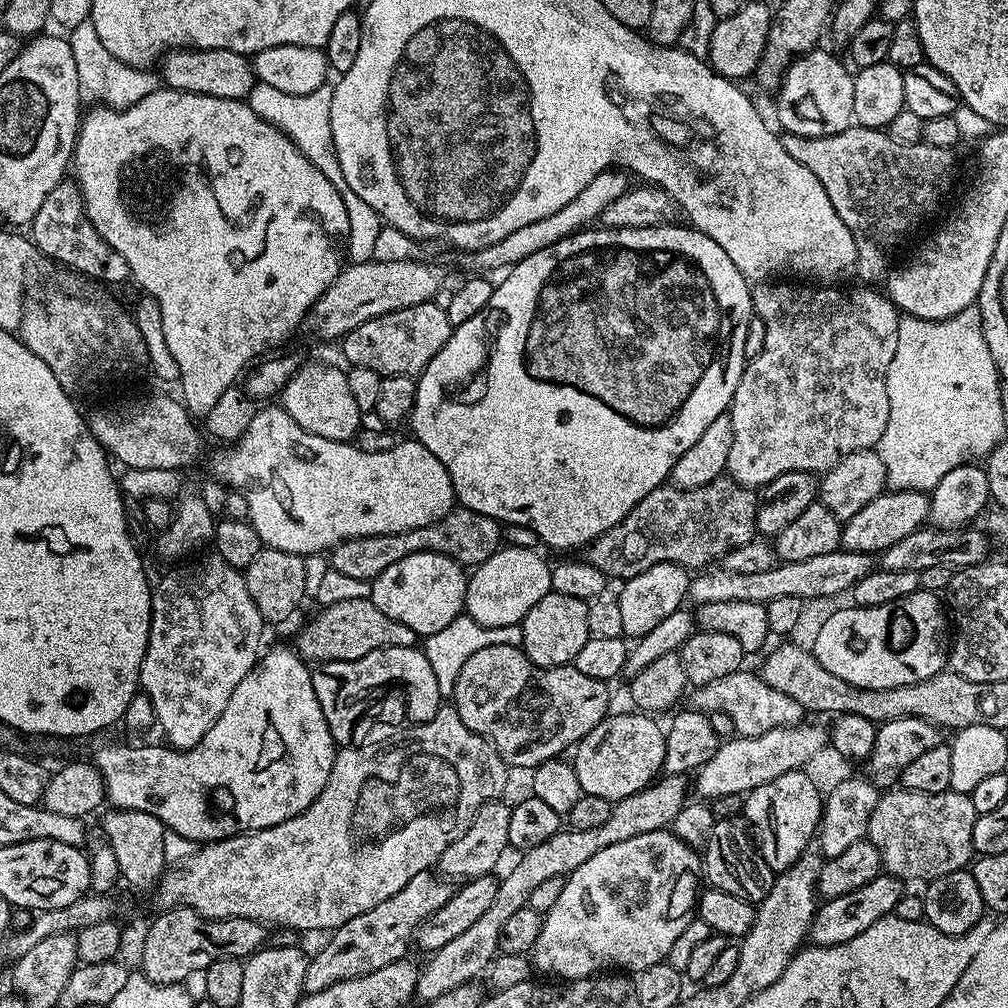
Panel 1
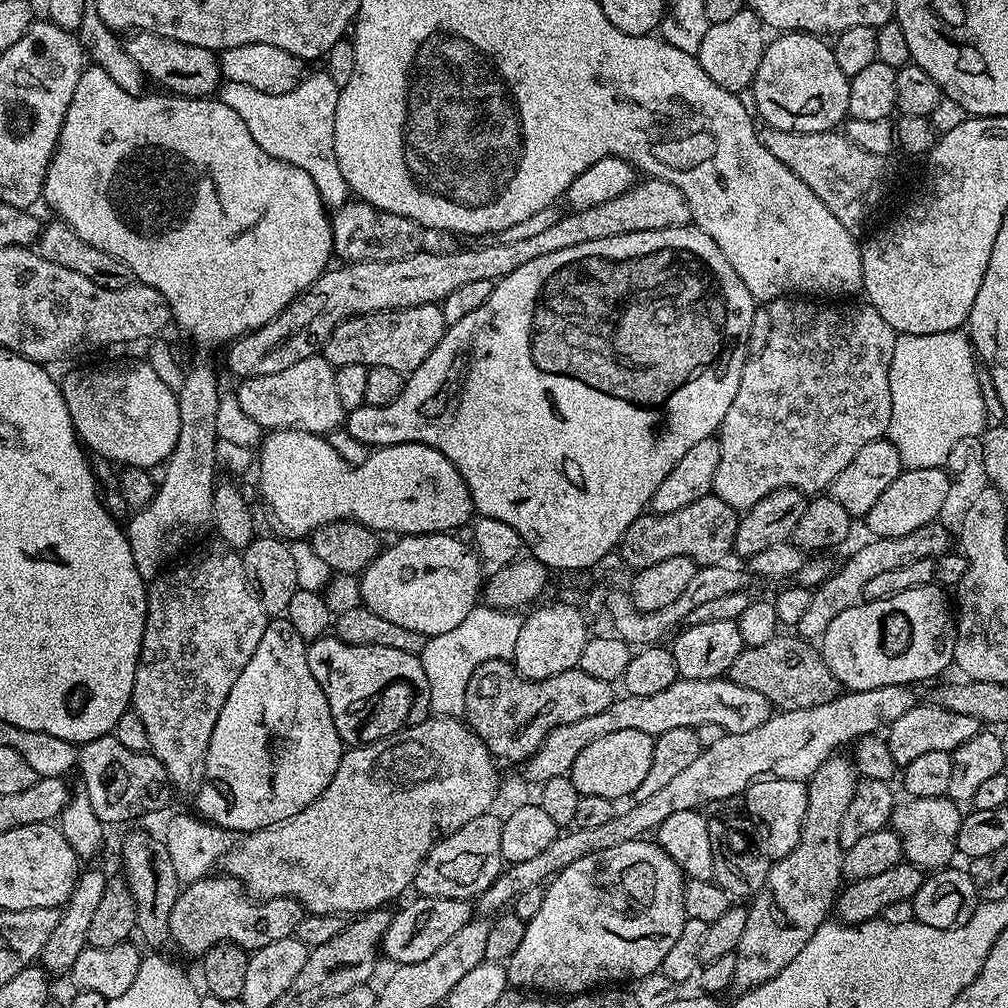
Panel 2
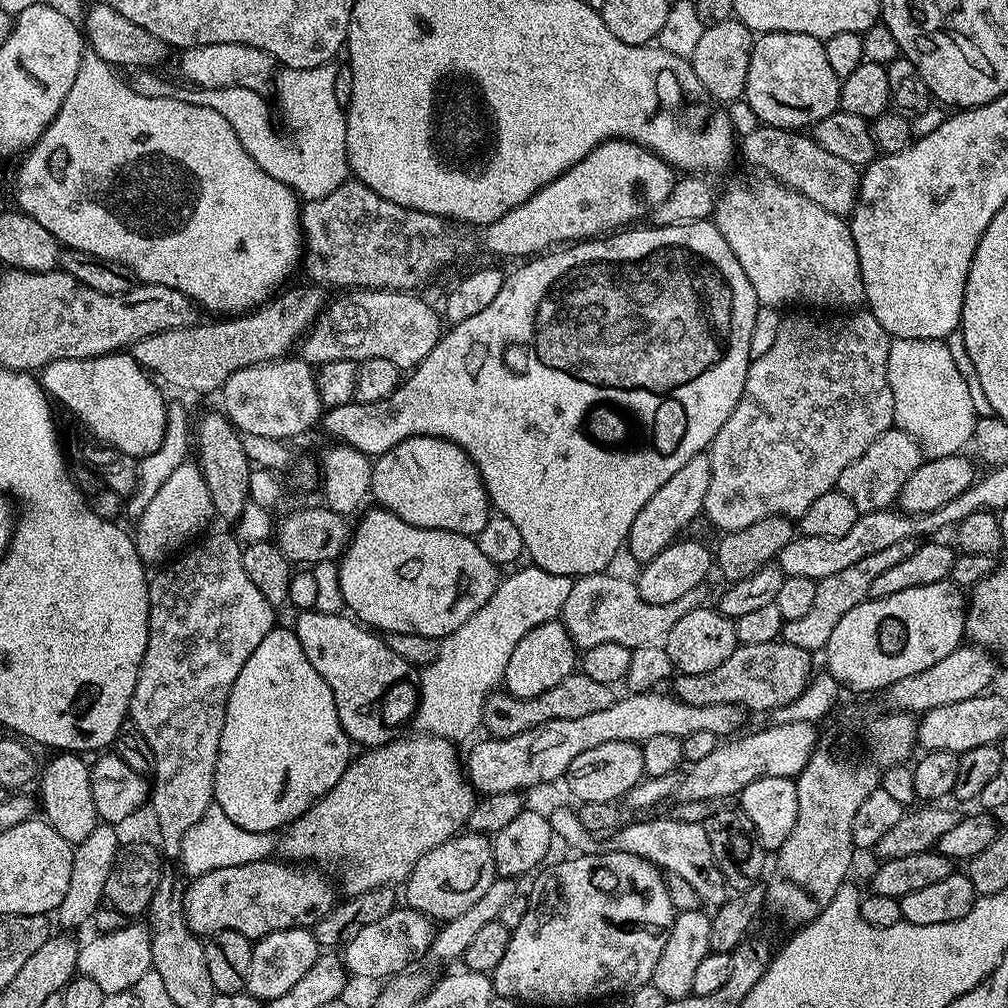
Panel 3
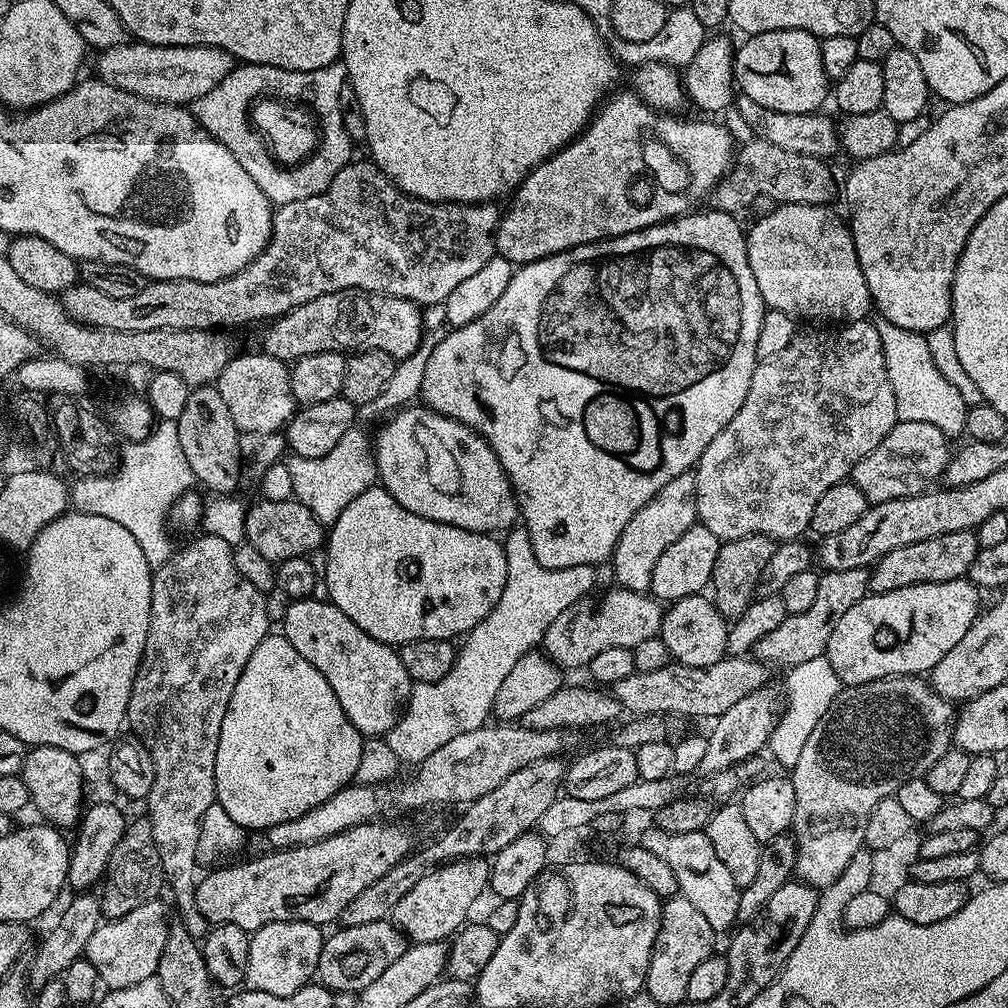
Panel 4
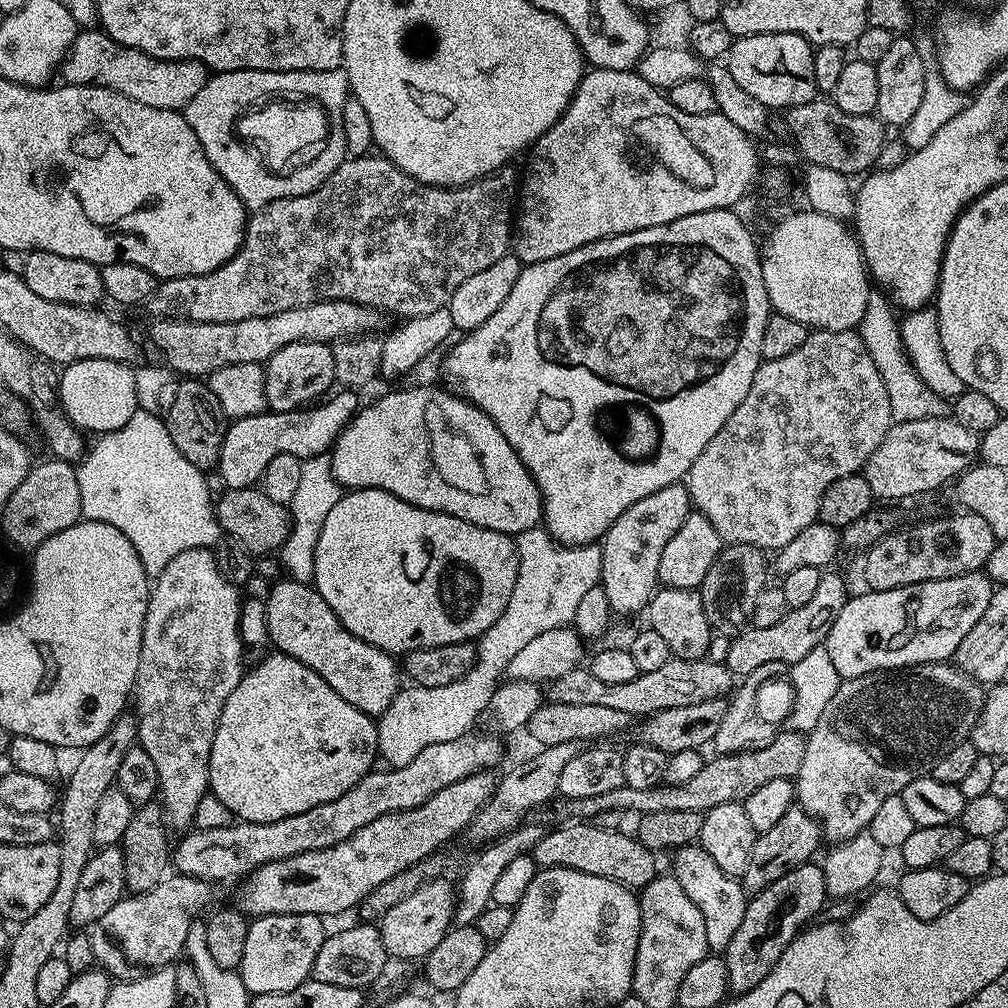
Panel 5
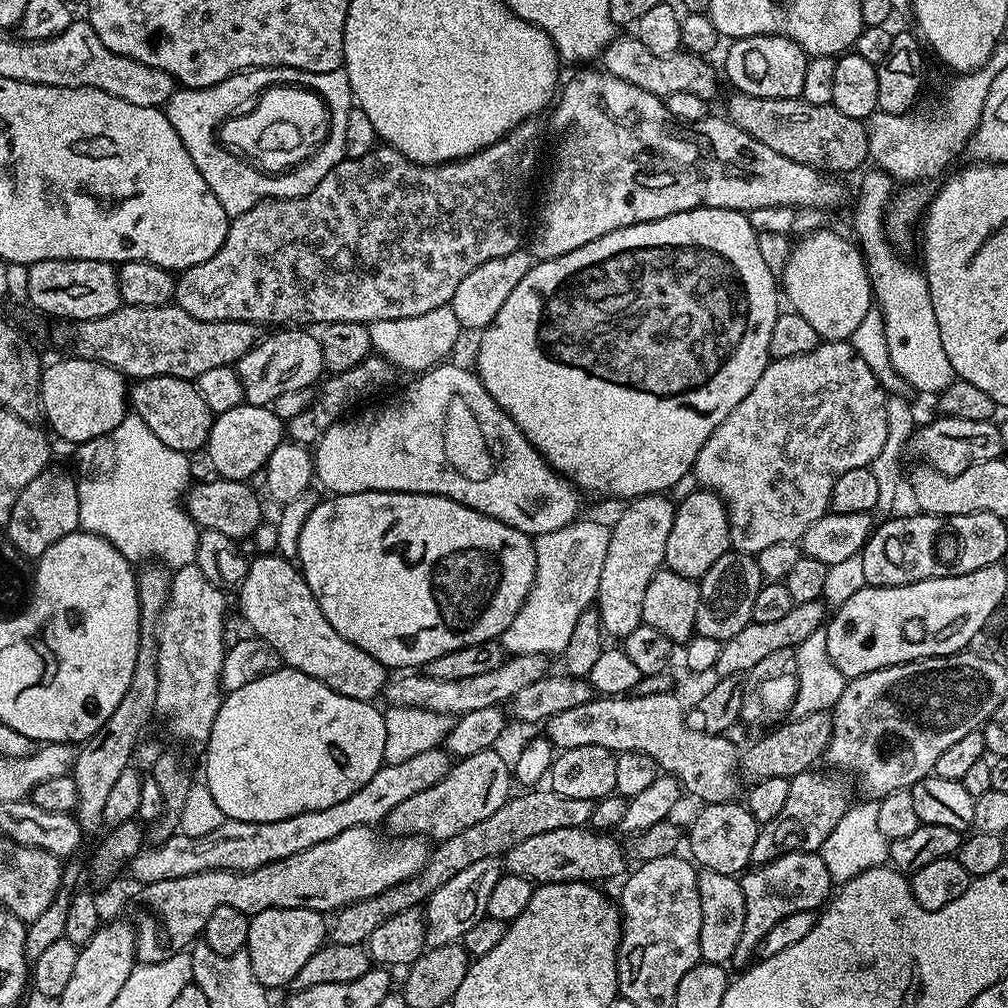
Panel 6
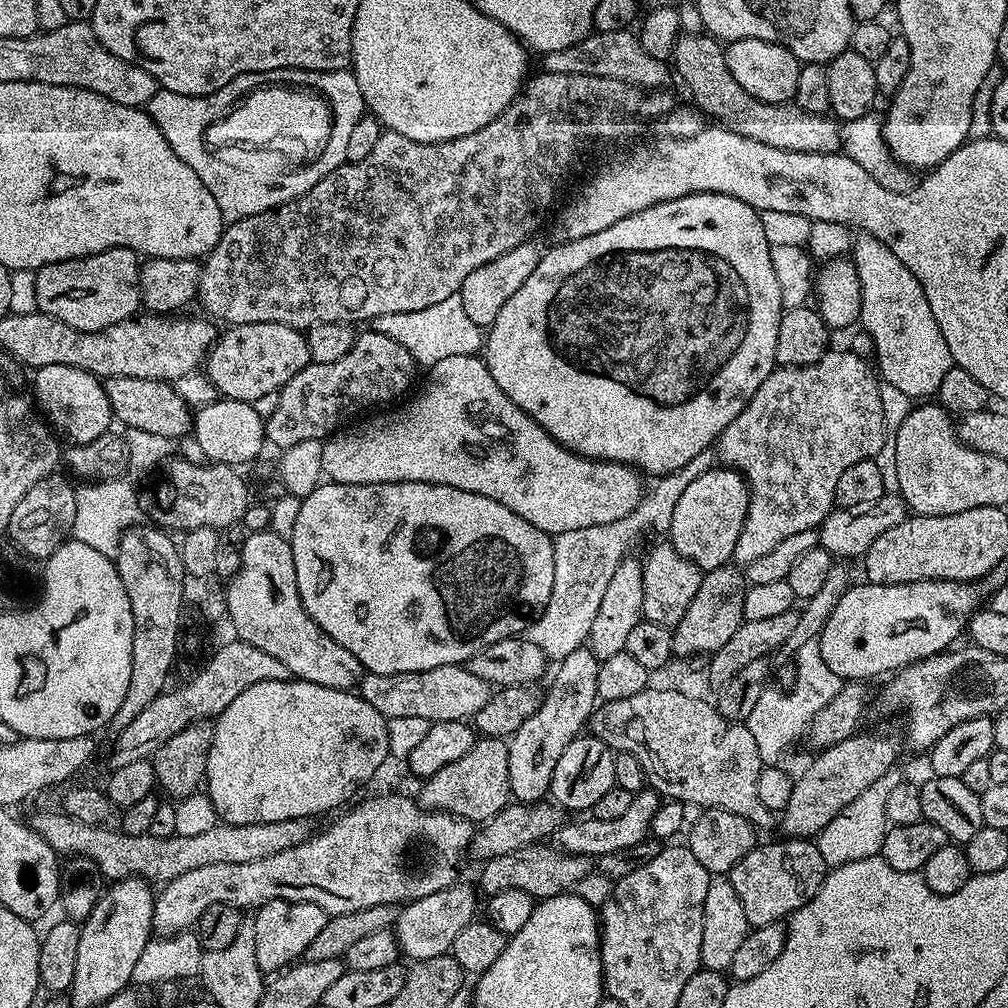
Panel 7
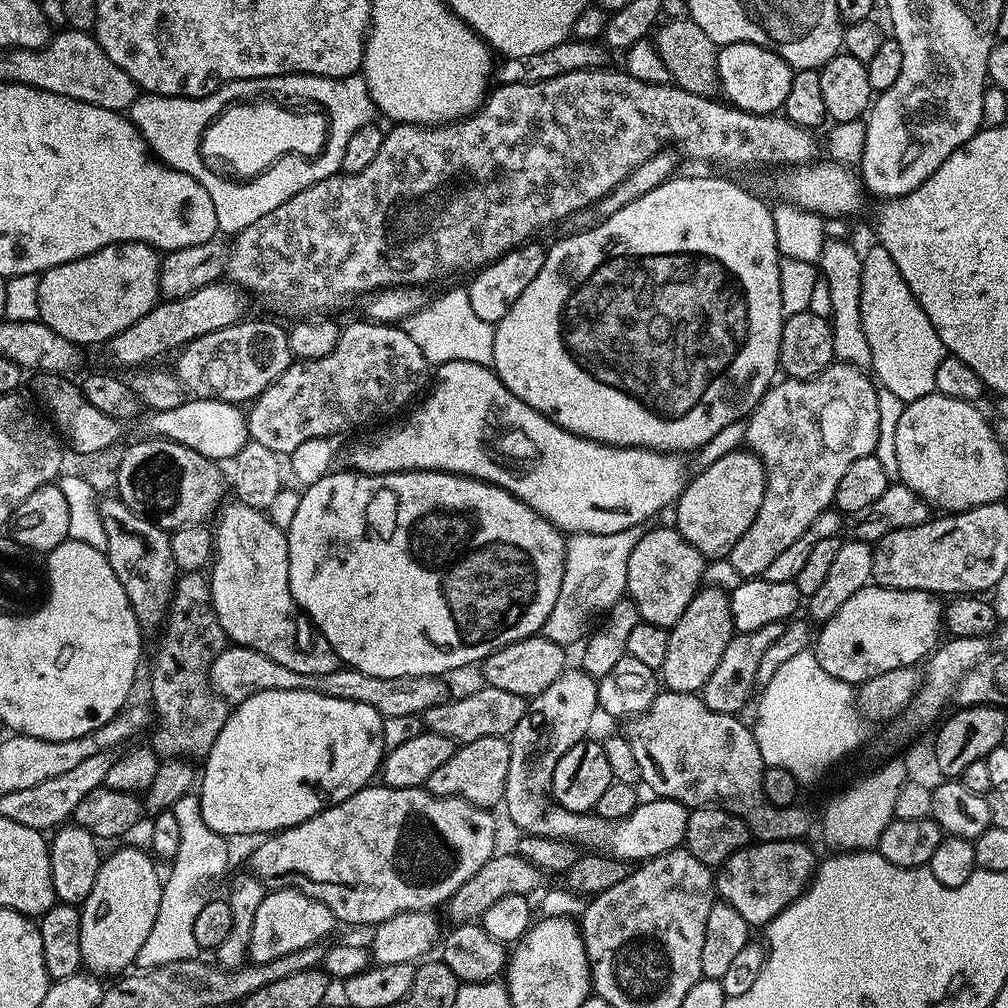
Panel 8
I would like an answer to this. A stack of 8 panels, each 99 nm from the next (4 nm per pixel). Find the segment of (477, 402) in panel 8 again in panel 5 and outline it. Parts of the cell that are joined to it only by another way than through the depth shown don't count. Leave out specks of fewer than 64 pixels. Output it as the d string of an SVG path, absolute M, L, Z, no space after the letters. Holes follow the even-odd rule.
M410 386L410 388L400 388L397 392L383 393L379 399L382 402L382 486L380 487L382 490L419 508L445 512L454 518L462 518L462 522L470 522L474 526L482 526L486 530L501 532L513 538L522 530L530 530L541 523L544 515L544 499L540 496L540 491L530 470L526 470L526 466L518 458L514 446L510 446L510 442L506 442L506 434L502 434L502 430L498 430L495 422L481 408L474 406L463 396L457 396L455 392L444 386Z

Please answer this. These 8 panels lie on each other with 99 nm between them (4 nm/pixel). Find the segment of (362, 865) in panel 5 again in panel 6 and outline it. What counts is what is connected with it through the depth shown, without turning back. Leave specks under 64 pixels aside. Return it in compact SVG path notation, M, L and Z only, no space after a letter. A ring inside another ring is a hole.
M491 747L457 759L448 773L430 786L430 790L421 790L419 794L406 798L406 802L398 802L398 806L394 806L388 815L387 831L396 836L422 836L439 842L454 838L454 834L462 834L462 830L490 818L494 810L506 803L513 791L511 788L514 788L509 761L507 764L503 754L496 751L495 747Z

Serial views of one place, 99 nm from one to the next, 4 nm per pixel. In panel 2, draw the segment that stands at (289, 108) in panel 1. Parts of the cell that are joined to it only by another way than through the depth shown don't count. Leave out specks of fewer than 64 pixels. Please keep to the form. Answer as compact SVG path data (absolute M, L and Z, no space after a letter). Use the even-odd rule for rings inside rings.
M326 70L313 76L312 73L305 75L294 90L277 96L262 94L262 90L242 86L242 82L224 82L218 89L218 98L223 104L246 122L250 138L274 158L290 162L290 166L298 166L298 170L306 170L306 174L314 178L322 202L332 210L350 200L348 183L342 178L342 170L338 170L338 158L334 154L334 110L338 110L339 97L340 88Z

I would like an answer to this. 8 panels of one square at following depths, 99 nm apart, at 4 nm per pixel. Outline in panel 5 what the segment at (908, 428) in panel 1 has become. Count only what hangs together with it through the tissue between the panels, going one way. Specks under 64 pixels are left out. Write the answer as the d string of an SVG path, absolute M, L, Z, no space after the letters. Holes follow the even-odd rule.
M869 291L868 301L866 302L866 314L862 314L862 322L858 331L862 342L866 342L866 350L870 350L870 359L874 361L874 367L878 369L882 383L886 386L886 395L890 397L890 414L893 421L914 422L922 418L934 418L935 416L945 415L946 401L944 397L934 394L934 390L930 390L930 386L926 386L926 382L922 382L922 378L918 376L914 366L908 360L904 343L900 337L900 326L897 317L892 317L891 311L893 312L893 309L890 307L890 301L883 291Z

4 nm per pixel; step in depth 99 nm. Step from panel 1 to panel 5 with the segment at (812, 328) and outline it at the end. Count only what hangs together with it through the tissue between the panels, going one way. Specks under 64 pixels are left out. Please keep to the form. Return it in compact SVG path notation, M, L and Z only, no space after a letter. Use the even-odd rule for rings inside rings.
M809 331L802 346L786 357L761 363L738 410L726 418L726 426L694 458L694 466L690 466L686 477L693 509L710 518L710 526L718 530L725 545L749 544L778 550L806 526L819 521L826 486L838 482L838 478L857 475L893 423L886 386L859 331Z

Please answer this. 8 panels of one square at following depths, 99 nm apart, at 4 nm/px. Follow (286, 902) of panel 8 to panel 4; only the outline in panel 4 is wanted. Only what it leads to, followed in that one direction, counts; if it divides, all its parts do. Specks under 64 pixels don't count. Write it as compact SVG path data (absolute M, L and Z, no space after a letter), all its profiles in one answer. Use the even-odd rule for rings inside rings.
M270 922L270 926L251 933L244 984L254 990L266 990L266 994L293 996L302 986L313 983L326 939L325 933L320 932L323 932L321 925L310 922Z

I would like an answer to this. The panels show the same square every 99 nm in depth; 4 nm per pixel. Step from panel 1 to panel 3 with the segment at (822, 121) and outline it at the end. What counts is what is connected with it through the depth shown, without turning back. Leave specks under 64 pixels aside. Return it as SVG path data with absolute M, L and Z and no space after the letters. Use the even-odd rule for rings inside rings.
M766 32L752 41L743 99L761 125L808 130L840 108L840 81L826 58L824 41L810 34Z

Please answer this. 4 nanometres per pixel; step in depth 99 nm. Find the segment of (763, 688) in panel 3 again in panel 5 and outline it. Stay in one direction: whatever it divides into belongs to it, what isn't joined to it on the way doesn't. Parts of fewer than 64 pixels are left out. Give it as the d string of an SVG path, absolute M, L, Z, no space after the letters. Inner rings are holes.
M675 658L659 668L639 672L630 682L613 686L594 678L586 666L569 670L562 678L551 681L546 696L551 703L567 702L570 706L607 706L619 710L630 718L652 716L658 710L670 710L674 706L694 706L694 702L706 702L727 697L734 688L734 677L725 664L715 664L708 659L677 660Z

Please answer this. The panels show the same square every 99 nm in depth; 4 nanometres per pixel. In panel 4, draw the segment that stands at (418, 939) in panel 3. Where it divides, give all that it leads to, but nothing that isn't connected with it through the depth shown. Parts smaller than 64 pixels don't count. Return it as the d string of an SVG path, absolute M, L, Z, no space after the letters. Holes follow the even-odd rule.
M391 919L383 920L382 922L370 922L366 926L340 926L337 929L333 936L329 935L325 939L322 946L322 954L318 958L318 966L316 967L316 976L319 983L331 988L337 994L343 994L343 992L350 992L349 994L359 993L364 987L380 977L394 961L402 958L402 954L410 946L404 933L392 923Z

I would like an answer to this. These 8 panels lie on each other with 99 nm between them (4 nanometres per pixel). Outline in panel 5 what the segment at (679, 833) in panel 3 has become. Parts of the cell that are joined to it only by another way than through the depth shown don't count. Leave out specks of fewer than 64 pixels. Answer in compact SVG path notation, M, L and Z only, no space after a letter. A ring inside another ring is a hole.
M690 843L682 848L675 849L672 860L671 875L676 877L678 886L686 890L690 902L702 910L702 919L706 922L706 942L713 953L723 953L726 946L730 946L730 938L738 931L742 922L742 914L746 914L748 900L746 893L740 886L739 879L722 874L718 867L706 854L706 850L700 848L699 843Z

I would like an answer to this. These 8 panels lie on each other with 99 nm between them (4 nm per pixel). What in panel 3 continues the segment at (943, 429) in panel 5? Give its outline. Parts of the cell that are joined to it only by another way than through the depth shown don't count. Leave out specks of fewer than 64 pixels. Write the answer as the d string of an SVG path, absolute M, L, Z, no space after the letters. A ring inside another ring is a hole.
M895 426L887 428L866 450L866 454L861 454L859 458L854 458L842 474L838 474L838 482L835 491L846 494L850 502L861 514L865 512L882 512L891 509L897 503L902 486L906 486L906 478L918 470L922 463L922 453L920 443L910 434L906 434Z

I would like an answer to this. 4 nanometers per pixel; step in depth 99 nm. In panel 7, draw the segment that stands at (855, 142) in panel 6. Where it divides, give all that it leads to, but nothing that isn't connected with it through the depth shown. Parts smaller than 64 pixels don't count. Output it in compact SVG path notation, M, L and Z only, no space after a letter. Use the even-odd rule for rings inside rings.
M680 34L673 46L670 60L674 65L675 75L676 72L680 75L681 82L692 95L691 103L705 117L713 116L716 119L713 121L731 128L732 131L746 138L754 138L754 142L766 142L766 146L791 152L834 152L841 147L841 125L831 115L810 114L797 108L792 102L767 104L746 94L746 90L742 90L742 86L734 82L734 74L730 74L728 69L725 49L717 37L711 34Z

